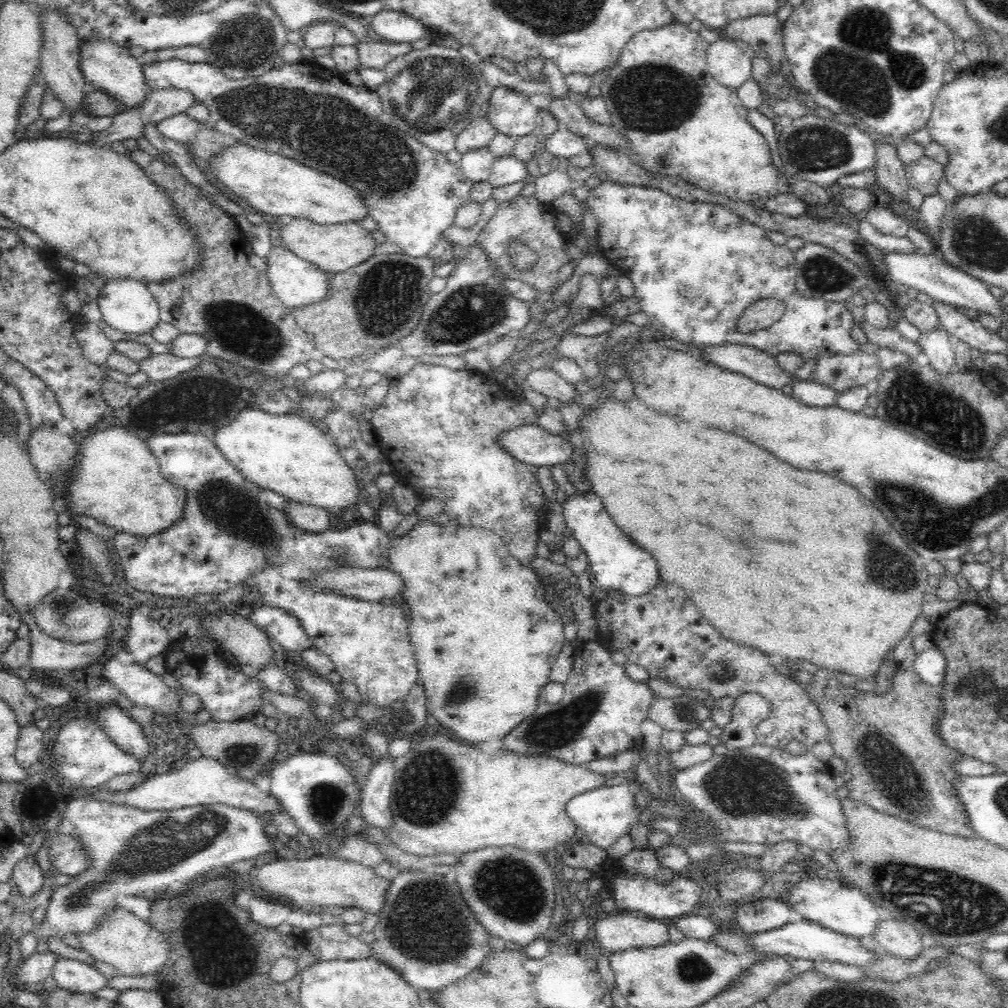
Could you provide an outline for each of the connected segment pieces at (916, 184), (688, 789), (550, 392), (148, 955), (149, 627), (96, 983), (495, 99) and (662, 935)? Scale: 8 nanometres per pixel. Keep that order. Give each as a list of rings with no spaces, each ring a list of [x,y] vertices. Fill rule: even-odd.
[[[924,156],[905,167],[909,186],[920,190],[924,195],[938,193],[938,184],[943,178],[942,174],[943,165]]]
[[[754,743],[752,746],[743,749],[727,750],[726,754],[713,755],[710,760],[702,762],[700,764],[694,764],[681,771],[673,772],[675,776],[675,784],[677,790],[680,790],[682,796],[684,796],[684,804],[691,806],[697,810],[702,810],[715,824],[717,830],[721,834],[722,841],[738,841],[738,842],[758,842],[758,844],[776,844],[777,842],[784,842],[785,840],[797,840],[802,844],[808,845],[810,848],[816,850],[824,850],[826,854],[830,855],[830,850],[836,850],[839,848],[846,848],[848,842],[850,842],[850,835],[848,835],[848,829],[846,829],[846,817],[842,815],[842,805],[840,805],[840,799],[836,797],[837,784],[833,781],[832,774],[830,774],[830,768],[826,766],[825,762],[818,760],[818,757],[814,756],[812,749],[807,749],[806,754],[800,756],[794,756],[788,753],[787,749],[772,748],[762,743]]]
[[[552,369],[531,370],[525,377],[530,388],[543,394],[547,398],[556,397],[562,404],[572,404],[576,390],[574,384],[566,382],[556,371]]]
[[[118,906],[114,912],[108,914],[108,918],[92,934],[80,934],[78,939],[82,943],[81,950],[100,962],[112,965],[120,976],[154,975],[169,960],[169,945],[163,934],[137,918],[132,912]]]
[[[133,606],[128,610],[129,624],[128,640],[126,640],[126,648],[133,656],[133,662],[144,665],[147,660],[164,653],[164,650],[171,644],[171,639],[166,633],[166,628],[160,626],[158,623],[158,616],[146,616],[138,611],[138,607],[133,609]]]
[[[58,958],[50,974],[58,988],[73,993],[93,993],[107,985],[106,978],[92,966],[75,959]]]
[[[493,88],[486,117],[496,132],[521,137],[538,131],[540,109],[529,97],[515,89]]]
[[[616,910],[594,922],[594,940],[612,954],[630,948],[661,946],[669,942],[668,923]]]

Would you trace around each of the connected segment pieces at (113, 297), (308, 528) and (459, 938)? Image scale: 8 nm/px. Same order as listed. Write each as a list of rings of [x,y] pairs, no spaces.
[[[118,278],[118,280],[108,280],[100,288],[96,301],[102,311],[103,321],[112,328],[124,334],[146,334],[160,322],[159,308],[156,299],[148,290],[148,287],[139,280],[132,278]]]
[[[292,501],[286,514],[296,528],[306,532],[316,534],[330,531],[330,513],[324,508]]]
[[[402,870],[396,876],[391,877],[390,886],[384,894],[385,904],[383,908],[378,912],[378,924],[373,929],[373,933],[376,940],[371,944],[373,956],[382,963],[385,963],[388,967],[392,968],[396,973],[402,976],[402,979],[415,989],[423,988],[428,992],[440,990],[442,987],[450,986],[450,984],[456,984],[460,980],[466,979],[466,976],[470,976],[474,970],[482,968],[482,964],[488,962],[488,957],[494,950],[490,947],[490,934],[482,927],[481,923],[478,923],[474,913],[470,911],[470,906],[464,902],[462,898],[462,892],[458,888],[456,882],[448,882],[444,874],[428,874],[428,872],[436,872],[435,870]]]

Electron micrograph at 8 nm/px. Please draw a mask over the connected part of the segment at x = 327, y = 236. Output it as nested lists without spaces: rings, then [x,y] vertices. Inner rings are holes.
[[[290,218],[288,223],[280,224],[282,244],[302,260],[314,263],[321,271],[329,273],[344,272],[348,268],[368,260],[377,250],[371,232],[364,230],[357,221],[336,224],[316,224],[304,218]]]

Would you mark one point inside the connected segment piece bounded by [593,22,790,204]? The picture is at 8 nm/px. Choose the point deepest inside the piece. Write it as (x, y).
(676, 120)

